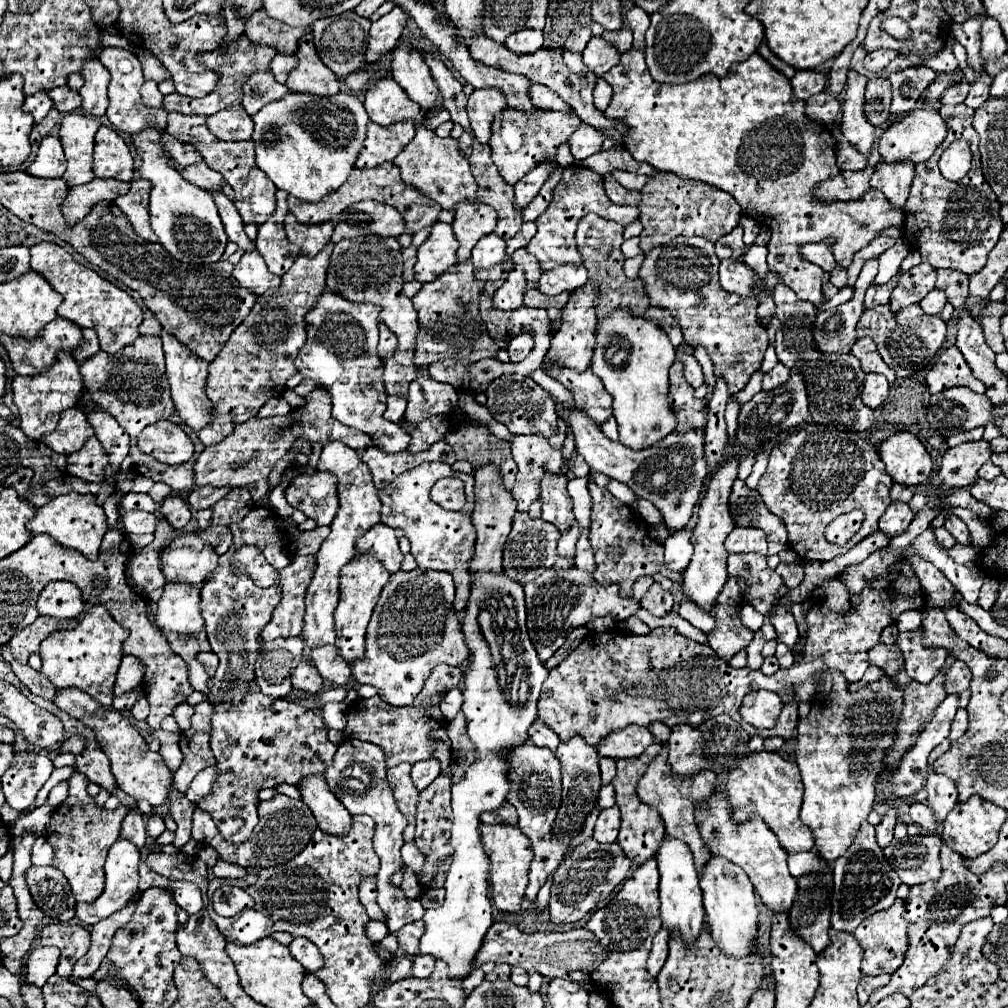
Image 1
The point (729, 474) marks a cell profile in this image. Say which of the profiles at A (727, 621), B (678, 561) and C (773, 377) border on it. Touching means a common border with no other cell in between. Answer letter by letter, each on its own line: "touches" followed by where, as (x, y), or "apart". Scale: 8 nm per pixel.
A: touches (719, 594)
B: touches (692, 550)
C: apart

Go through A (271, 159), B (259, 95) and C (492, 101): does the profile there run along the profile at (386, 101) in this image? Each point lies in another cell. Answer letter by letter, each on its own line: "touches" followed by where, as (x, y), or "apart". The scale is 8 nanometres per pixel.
A: touches (365, 109)
B: apart
C: apart

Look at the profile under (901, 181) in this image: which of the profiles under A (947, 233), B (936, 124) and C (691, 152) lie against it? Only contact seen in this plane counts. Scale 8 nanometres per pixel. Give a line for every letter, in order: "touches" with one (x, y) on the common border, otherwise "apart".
A: touches (911, 186)
B: touches (897, 161)
C: touches (886, 198)

